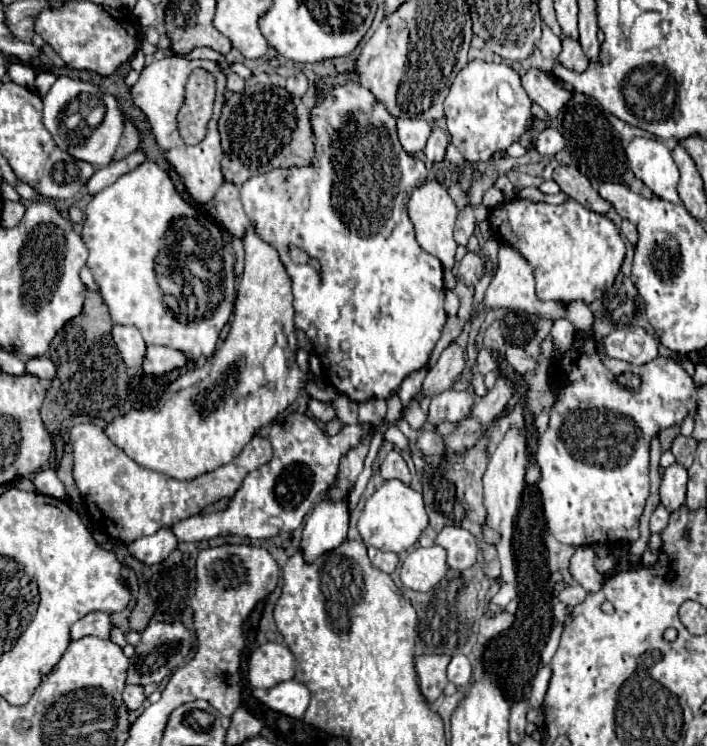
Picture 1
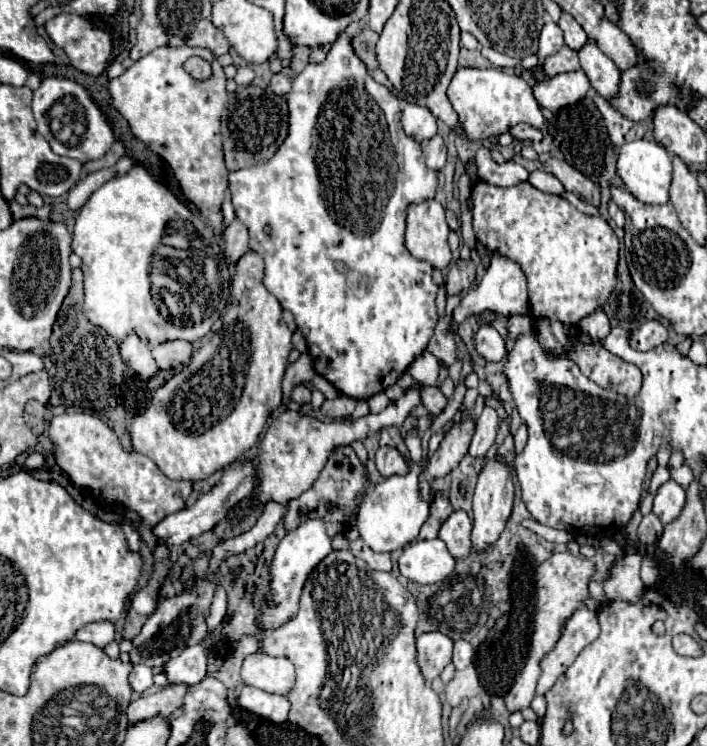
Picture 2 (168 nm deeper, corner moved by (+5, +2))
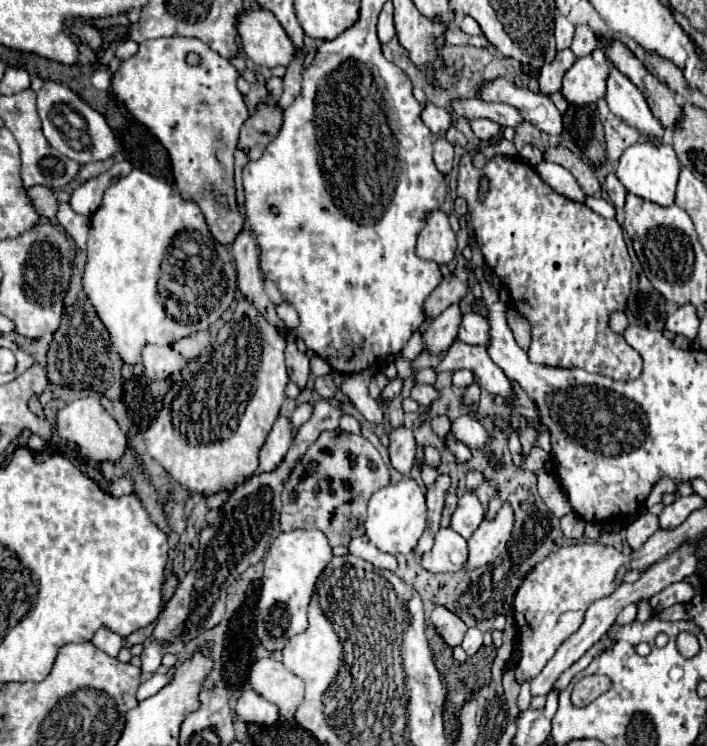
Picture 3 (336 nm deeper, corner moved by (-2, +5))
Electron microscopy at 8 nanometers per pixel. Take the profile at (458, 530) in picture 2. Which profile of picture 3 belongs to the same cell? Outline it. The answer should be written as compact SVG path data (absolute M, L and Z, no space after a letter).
M467 493L459 499L459 505L457 505L455 513L451 515L451 529L455 533L459 533L463 539L469 539L471 533L483 521L483 517L485 517L485 511L483 511L479 499L473 493Z

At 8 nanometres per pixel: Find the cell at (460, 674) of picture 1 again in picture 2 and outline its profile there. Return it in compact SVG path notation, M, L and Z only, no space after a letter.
M458 640L454 644L454 658L452 658L452 662L454 662L456 670L464 670L472 662L472 656L474 656L474 650L472 650L470 642Z

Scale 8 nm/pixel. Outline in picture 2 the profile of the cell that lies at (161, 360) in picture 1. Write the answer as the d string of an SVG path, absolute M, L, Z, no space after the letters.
M174 340L174 342L164 342L156 348L152 348L152 356L160 370L170 370L182 364L188 364L192 354L192 344L186 340Z

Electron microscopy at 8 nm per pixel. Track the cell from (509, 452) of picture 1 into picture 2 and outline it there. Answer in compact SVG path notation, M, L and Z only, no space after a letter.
M490 458L478 476L478 486L474 492L474 526L470 532L472 554L484 554L490 546L496 544L500 538L510 514L512 514L512 500L514 500L514 482L512 470L502 458Z

